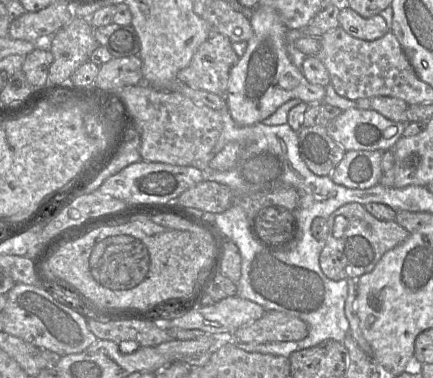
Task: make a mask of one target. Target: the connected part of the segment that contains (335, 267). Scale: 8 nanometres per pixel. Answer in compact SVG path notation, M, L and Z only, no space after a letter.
M348 203L333 212L328 218L328 227L319 265L324 275L333 281L357 280L370 273L386 252L403 243L410 235L395 220L380 221L359 203Z

